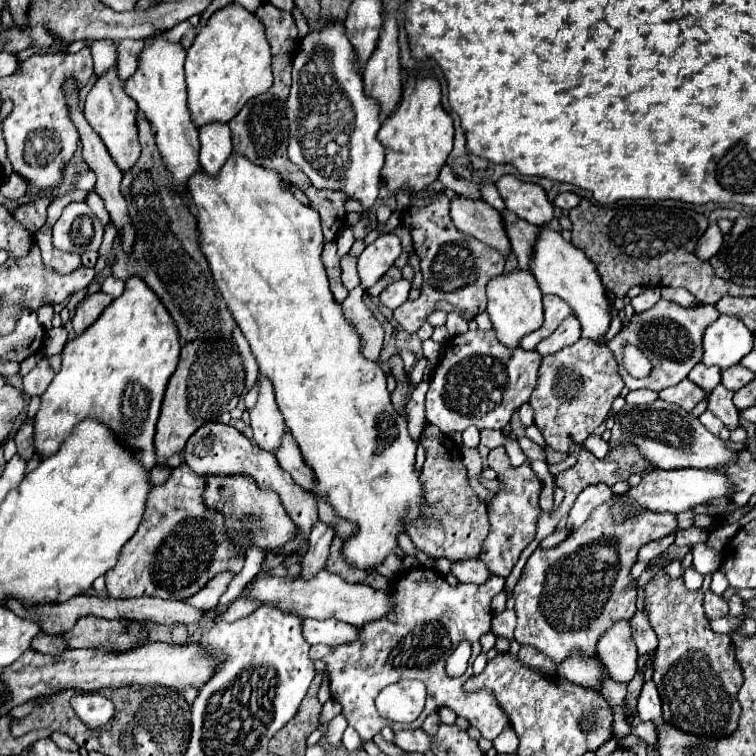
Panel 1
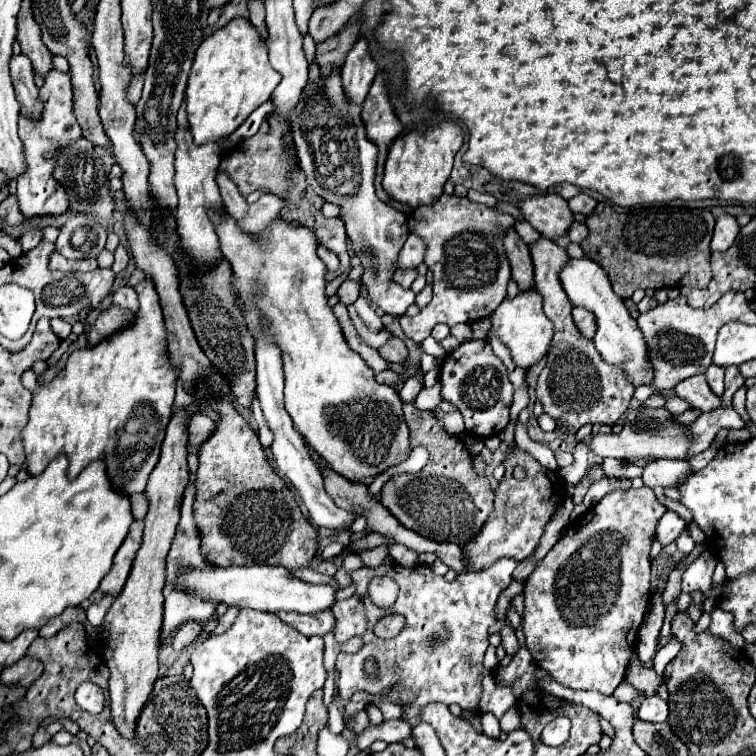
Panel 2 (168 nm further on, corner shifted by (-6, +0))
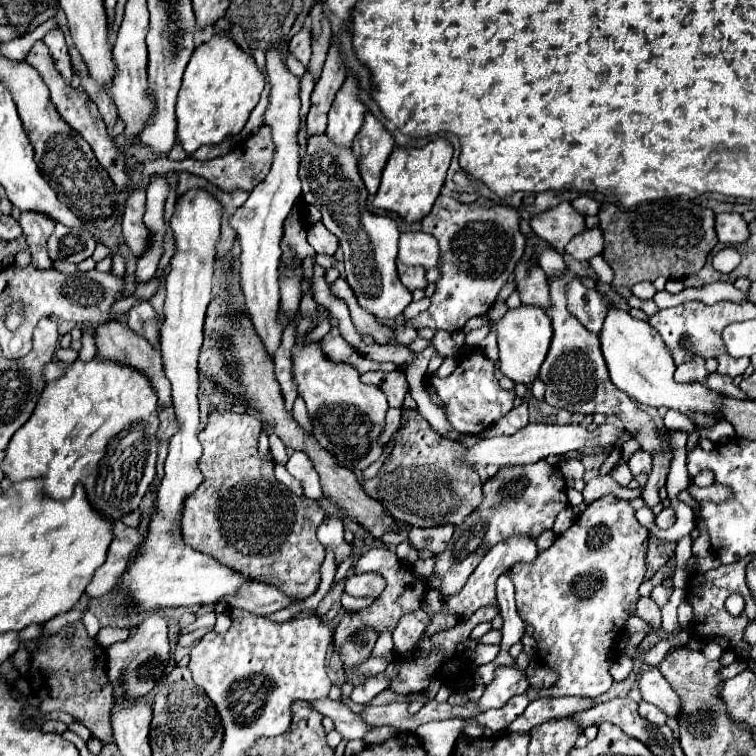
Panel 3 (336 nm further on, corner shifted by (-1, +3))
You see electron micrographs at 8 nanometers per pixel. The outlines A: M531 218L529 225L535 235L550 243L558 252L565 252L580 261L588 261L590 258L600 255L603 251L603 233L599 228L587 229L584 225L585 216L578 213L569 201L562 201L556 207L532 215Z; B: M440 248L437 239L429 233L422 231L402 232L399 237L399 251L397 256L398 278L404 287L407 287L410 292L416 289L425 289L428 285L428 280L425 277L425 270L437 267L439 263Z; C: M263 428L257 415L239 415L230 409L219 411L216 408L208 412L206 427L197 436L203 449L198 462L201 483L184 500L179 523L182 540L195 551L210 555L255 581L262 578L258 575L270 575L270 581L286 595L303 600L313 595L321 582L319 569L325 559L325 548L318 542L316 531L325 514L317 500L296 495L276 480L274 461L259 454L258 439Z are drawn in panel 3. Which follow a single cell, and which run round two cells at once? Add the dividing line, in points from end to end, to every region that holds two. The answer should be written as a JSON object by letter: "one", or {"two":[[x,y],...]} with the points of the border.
{"A":{"two":[[586,229],[584,228],[578,232],[565,245],[565,251]]},"B":{"two":[[397,260],[406,265],[420,265],[425,269]]},"C":"one"}

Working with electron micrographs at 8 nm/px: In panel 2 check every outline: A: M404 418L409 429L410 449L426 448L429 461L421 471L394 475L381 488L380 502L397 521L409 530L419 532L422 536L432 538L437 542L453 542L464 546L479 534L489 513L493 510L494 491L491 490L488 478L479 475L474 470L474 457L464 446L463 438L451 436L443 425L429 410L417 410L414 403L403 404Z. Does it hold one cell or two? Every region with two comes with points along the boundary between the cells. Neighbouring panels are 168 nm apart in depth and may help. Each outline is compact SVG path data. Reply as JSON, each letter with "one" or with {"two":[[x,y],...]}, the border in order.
{"A":"one"}

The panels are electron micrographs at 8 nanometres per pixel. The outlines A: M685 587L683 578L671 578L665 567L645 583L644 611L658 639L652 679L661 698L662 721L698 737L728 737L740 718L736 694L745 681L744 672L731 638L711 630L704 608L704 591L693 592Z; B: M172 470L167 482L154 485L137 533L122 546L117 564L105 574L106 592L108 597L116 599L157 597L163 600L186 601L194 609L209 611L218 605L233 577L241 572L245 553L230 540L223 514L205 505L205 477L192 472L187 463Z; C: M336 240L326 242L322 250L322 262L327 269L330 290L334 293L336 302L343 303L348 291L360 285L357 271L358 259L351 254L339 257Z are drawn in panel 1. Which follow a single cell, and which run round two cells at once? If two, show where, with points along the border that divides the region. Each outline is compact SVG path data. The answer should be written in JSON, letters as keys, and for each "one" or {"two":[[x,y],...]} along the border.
{"A":"one","B":{"two":[[235,574],[229,570],[218,573],[185,600]]},"C":{"two":[[340,257],[340,277],[347,291]]}}

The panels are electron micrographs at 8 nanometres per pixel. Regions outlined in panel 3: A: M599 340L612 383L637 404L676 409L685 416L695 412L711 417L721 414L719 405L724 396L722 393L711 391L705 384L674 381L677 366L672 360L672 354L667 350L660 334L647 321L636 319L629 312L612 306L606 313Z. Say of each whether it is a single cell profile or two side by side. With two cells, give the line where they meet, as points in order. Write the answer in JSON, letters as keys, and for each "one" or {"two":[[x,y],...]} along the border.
{"A":"one"}

